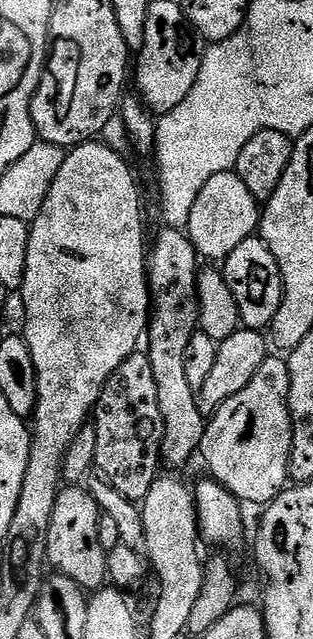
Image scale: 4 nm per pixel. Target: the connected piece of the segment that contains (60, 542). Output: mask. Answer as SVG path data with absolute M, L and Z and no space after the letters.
M68 484L61 489L50 516L47 561L55 573L65 574L86 592L101 589L108 576L108 551L102 548L98 540L100 516L100 508L89 491L76 484Z

